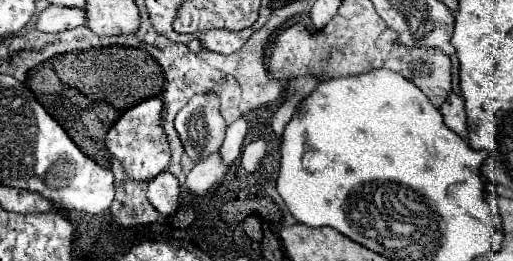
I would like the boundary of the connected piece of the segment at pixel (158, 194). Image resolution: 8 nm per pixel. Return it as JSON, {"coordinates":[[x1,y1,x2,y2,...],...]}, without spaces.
{"coordinates":[[169,171,157,175,155,179,149,181,149,191,147,191,149,203,165,217,173,215,179,207,179,181,173,177]]}

